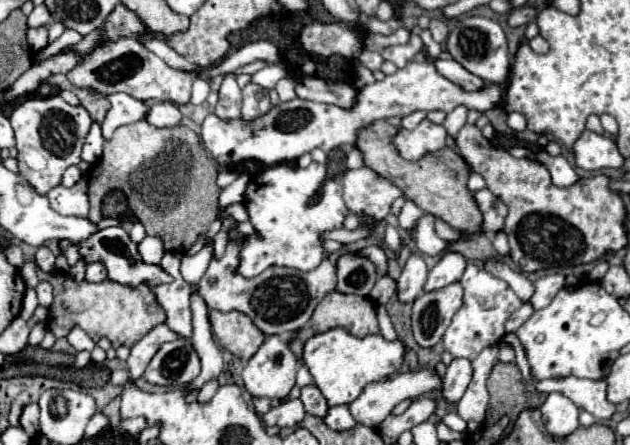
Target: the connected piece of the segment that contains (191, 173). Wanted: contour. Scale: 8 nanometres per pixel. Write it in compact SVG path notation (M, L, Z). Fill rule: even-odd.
M146 120L120 126L112 140L104 142L104 154L96 168L90 172L88 178L88 198L90 198L90 214L92 222L103 219L101 205L104 197L114 190L122 190L128 198L128 208L134 216L142 222L148 236L158 236L164 242L166 252L186 252L196 240L208 232L210 224L218 212L218 194L220 188L216 184L218 166L204 150L200 136L194 134L186 126L172 126L172 128L156 128Z

